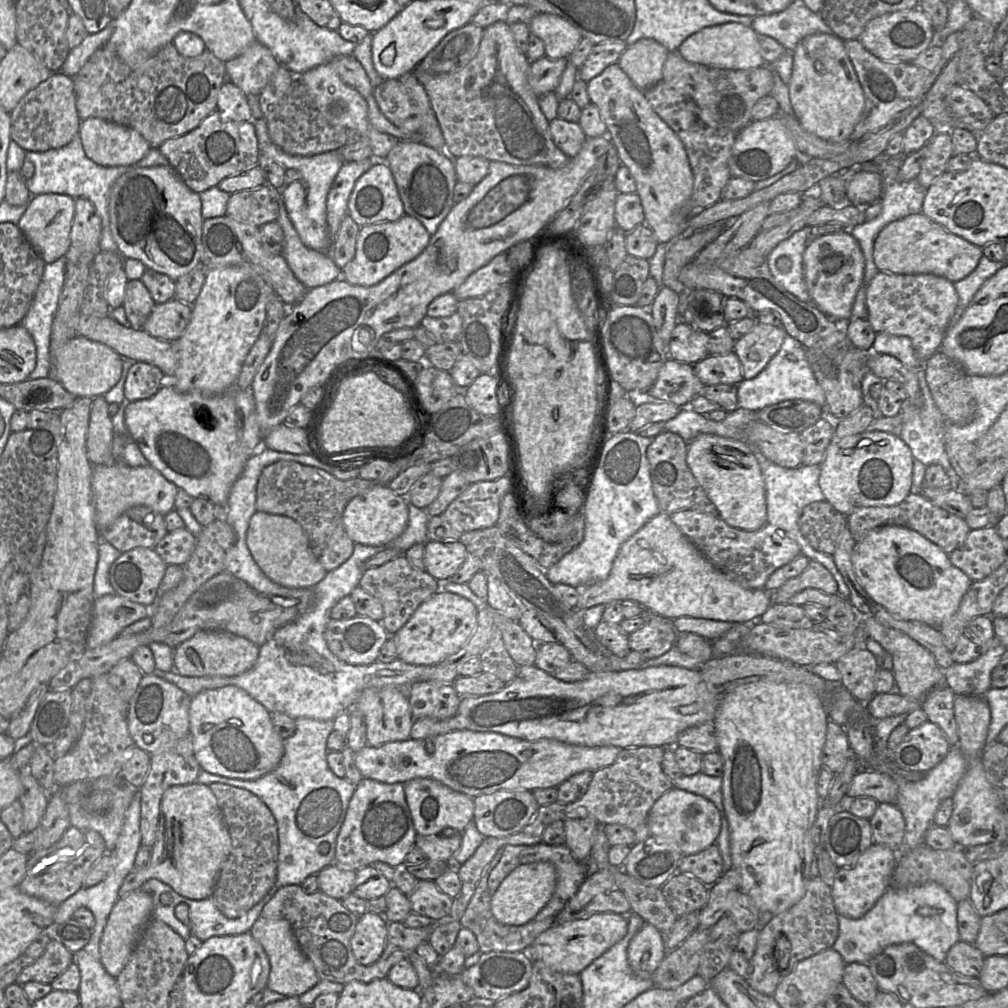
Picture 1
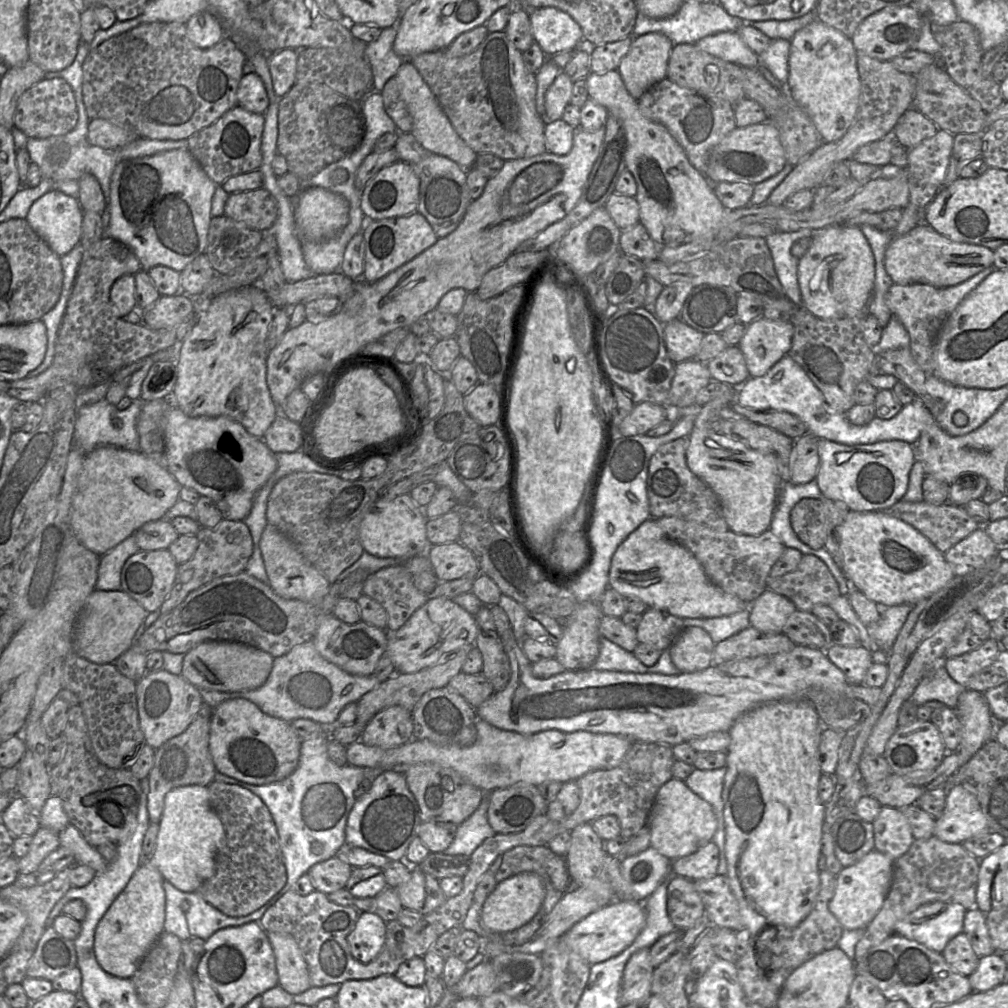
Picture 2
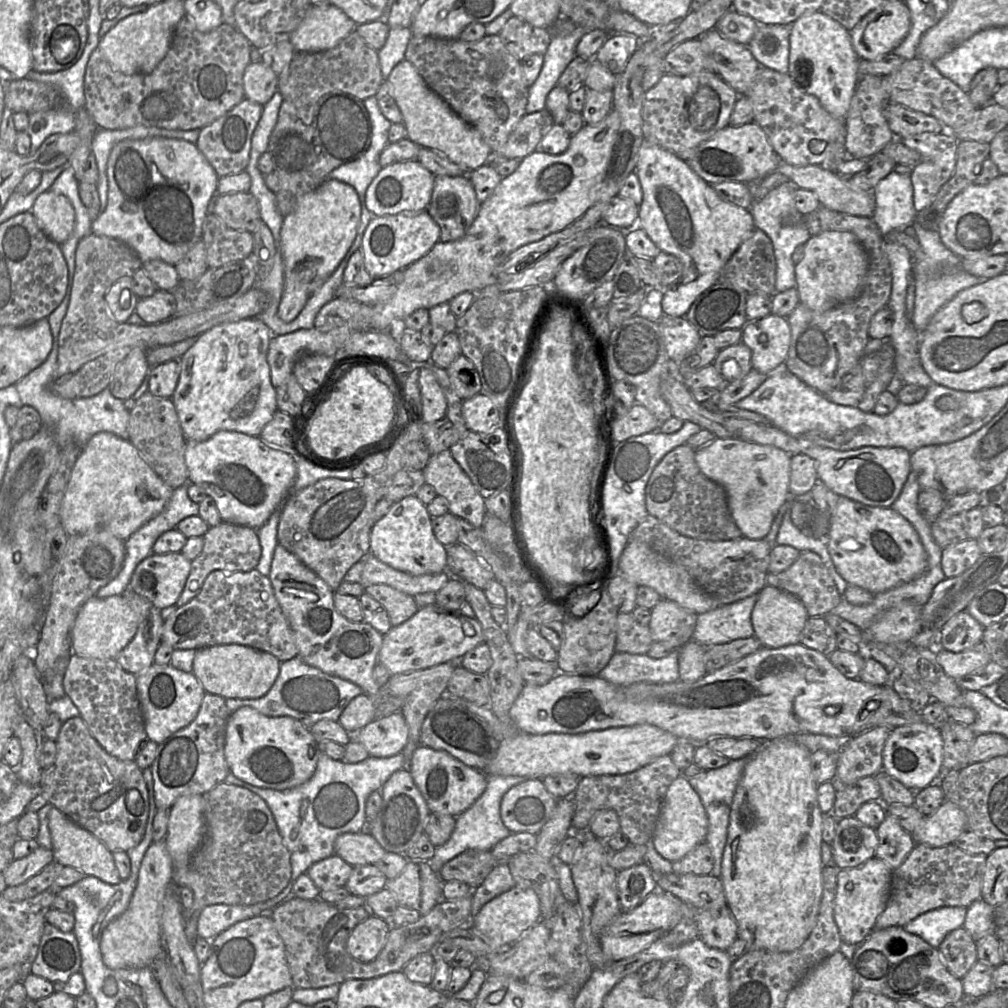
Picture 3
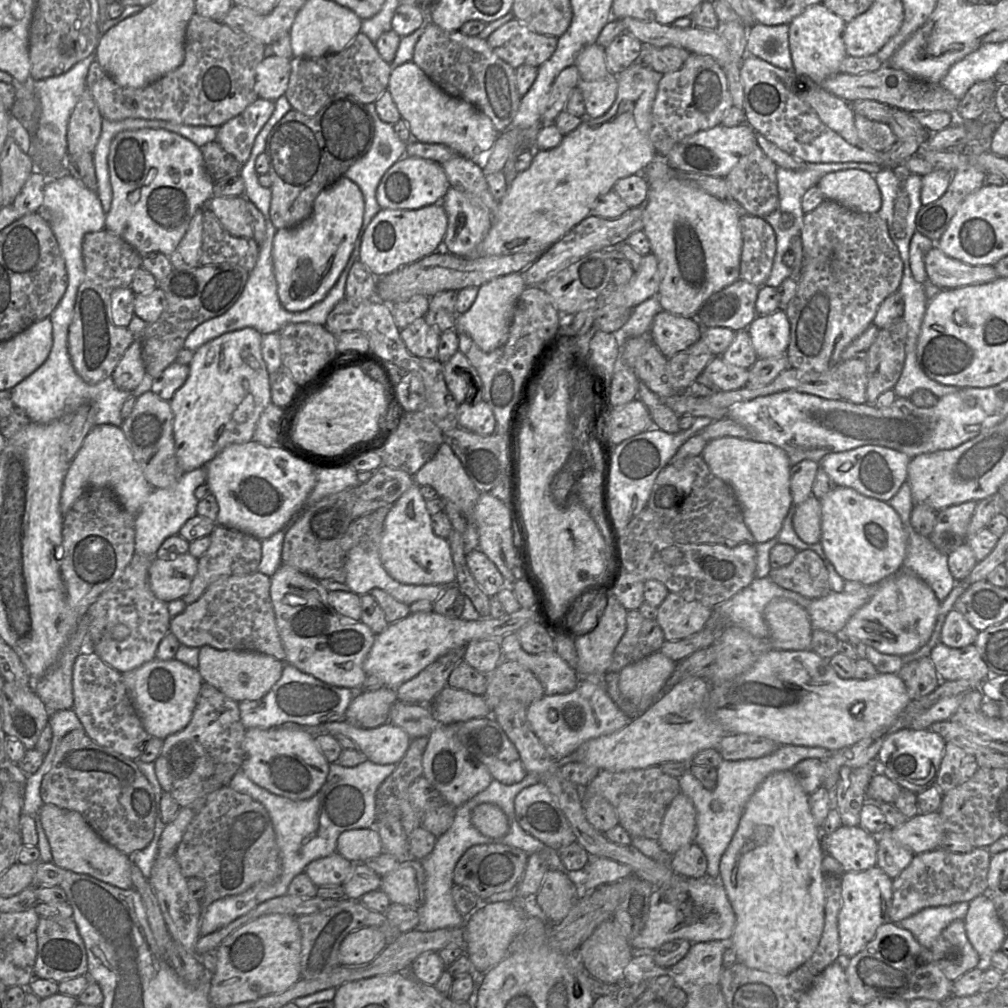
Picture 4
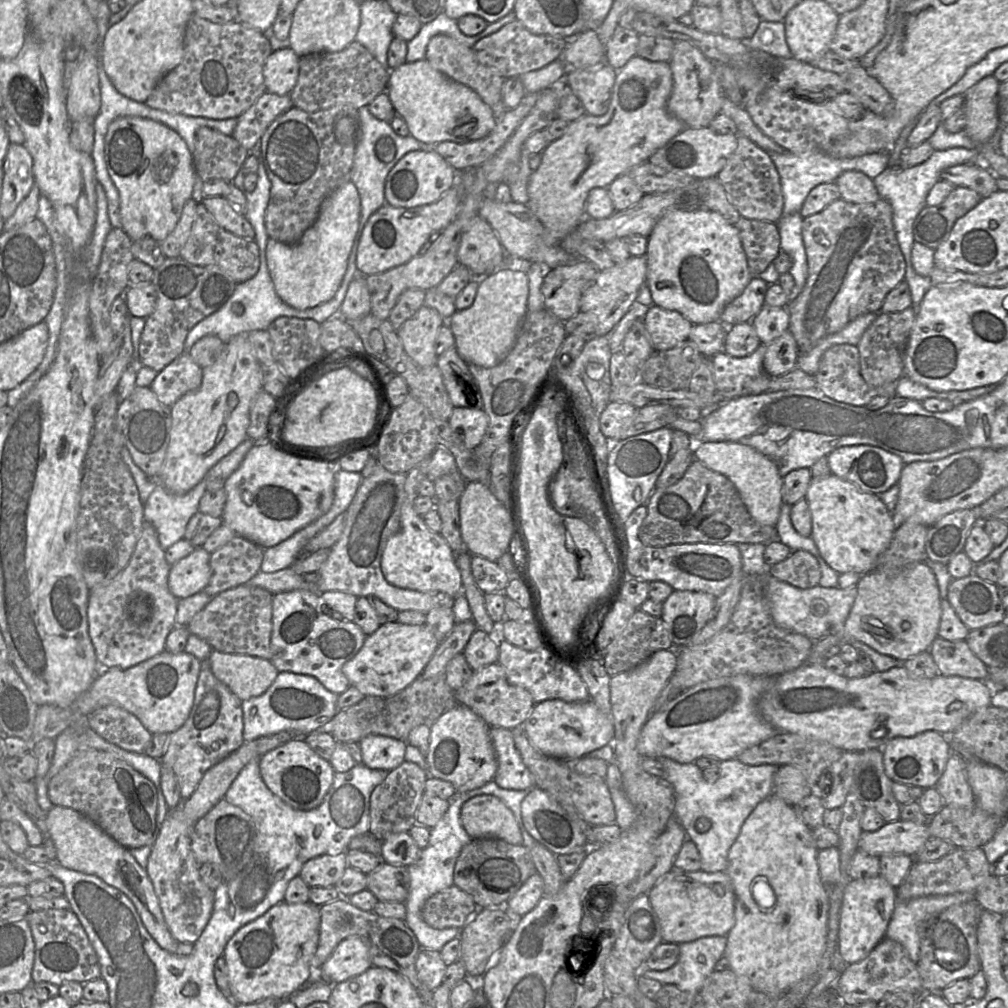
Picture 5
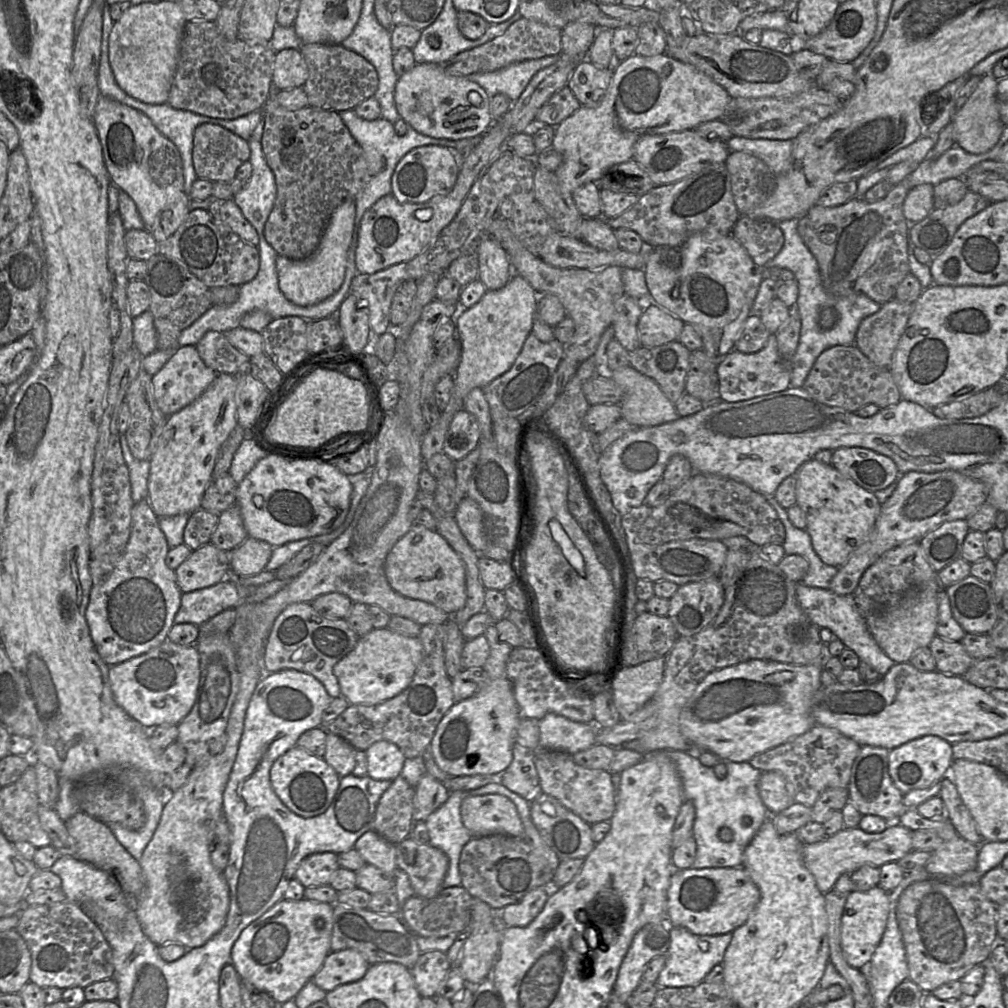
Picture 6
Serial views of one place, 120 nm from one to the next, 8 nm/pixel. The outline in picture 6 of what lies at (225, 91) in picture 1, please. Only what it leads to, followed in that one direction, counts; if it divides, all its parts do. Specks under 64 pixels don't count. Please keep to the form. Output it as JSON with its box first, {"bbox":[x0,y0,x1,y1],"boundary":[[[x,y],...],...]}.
{"bbox":[272,48,308,90],"boundary":[[[288,48],[275,54],[272,83],[280,90],[303,86],[308,67],[299,49]]]}

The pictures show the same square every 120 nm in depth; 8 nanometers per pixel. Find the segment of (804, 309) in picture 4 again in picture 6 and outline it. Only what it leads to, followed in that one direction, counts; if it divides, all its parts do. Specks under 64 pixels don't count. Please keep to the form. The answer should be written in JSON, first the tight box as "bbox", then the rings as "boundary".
{"bbox":[798,181,910,305],"boundary":[[[901,181],[882,199],[869,202],[853,197],[834,207],[815,205],[798,220],[798,233],[818,262],[824,287],[834,294],[858,292],[883,305],[894,298],[898,285],[910,273],[908,233],[910,223],[904,216],[903,203],[909,192]]]}

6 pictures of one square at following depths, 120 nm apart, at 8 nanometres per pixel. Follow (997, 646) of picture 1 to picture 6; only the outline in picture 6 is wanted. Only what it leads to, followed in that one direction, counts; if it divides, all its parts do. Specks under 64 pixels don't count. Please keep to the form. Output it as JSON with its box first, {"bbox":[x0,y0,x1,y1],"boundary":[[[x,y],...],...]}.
{"bbox":[929,636,974,676],"boundary":[[[935,636],[929,644],[936,670],[962,676],[974,663],[960,641],[949,641]]]}

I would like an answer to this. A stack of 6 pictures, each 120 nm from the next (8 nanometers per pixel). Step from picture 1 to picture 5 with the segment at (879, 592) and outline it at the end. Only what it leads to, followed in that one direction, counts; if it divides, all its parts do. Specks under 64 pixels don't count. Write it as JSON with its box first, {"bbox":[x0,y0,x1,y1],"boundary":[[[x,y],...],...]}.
{"bbox":[805,474,897,575],"boundary":[[[830,474],[825,477],[812,477],[805,499],[812,517],[811,538],[825,562],[839,574],[854,572],[864,575],[872,571],[897,528],[891,512],[879,496],[862,491],[856,484]]]}

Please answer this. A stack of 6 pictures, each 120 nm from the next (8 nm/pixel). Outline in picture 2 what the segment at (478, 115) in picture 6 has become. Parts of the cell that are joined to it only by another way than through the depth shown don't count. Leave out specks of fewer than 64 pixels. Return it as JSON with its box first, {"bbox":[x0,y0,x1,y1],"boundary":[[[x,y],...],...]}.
{"bbox":[395,60,478,170],"boundary":[[[410,60],[403,61],[399,66],[395,79],[401,99],[412,118],[411,133],[422,147],[453,160],[465,170],[473,168],[478,154],[457,134],[435,95]]]}

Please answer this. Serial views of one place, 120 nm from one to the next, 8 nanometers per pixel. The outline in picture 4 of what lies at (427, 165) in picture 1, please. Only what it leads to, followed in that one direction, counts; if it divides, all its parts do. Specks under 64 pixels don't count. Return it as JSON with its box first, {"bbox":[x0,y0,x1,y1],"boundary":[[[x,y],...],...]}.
{"bbox":[441,187,492,258],"boundary":[[[450,187],[441,201],[448,217],[444,244],[449,253],[475,258],[474,251],[492,226],[487,208],[477,199]]]}

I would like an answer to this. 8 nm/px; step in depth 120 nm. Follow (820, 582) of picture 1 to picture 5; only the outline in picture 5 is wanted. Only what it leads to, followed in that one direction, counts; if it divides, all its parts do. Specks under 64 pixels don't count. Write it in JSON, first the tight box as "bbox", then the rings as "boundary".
{"bbox":[769,550,821,589],"boundary":[[[797,550],[783,561],[769,567],[769,575],[801,589],[819,584],[821,569],[817,559],[807,551]]]}

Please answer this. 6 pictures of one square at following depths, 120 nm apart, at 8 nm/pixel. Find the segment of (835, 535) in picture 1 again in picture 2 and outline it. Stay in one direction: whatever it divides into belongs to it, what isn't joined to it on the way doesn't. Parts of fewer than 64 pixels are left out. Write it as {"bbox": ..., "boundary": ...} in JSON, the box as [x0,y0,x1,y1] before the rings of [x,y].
{"bbox":[790,499,827,549],"boundary":[[[801,499],[790,514],[797,537],[812,549],[820,549],[826,540],[827,508],[822,499]]]}

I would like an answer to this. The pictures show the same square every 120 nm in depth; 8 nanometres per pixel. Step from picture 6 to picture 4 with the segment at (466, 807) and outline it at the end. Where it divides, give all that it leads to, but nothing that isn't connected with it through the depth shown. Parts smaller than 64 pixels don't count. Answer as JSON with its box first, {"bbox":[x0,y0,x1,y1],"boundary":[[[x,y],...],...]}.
{"bbox":[471,803,509,838],"boundary":[[[482,803],[476,806],[472,811],[471,821],[478,831],[491,838],[501,838],[509,830],[505,812],[493,803]]]}

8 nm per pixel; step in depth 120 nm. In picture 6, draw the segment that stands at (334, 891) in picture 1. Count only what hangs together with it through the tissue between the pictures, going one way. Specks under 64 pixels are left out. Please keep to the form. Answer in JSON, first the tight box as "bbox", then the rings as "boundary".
{"bbox":[294,852,339,888],"boundary":[[[334,852],[314,853],[304,858],[294,875],[305,888],[329,885],[339,868],[338,854]]]}

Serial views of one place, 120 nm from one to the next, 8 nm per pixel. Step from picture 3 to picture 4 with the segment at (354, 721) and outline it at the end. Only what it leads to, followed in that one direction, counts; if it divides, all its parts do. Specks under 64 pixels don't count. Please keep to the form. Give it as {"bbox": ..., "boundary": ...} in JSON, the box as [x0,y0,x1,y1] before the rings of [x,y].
{"bbox":[344,687,398,728],"boundary":[[[382,687],[376,691],[356,692],[344,719],[360,728],[374,728],[389,722],[389,712],[398,701],[396,690]]]}

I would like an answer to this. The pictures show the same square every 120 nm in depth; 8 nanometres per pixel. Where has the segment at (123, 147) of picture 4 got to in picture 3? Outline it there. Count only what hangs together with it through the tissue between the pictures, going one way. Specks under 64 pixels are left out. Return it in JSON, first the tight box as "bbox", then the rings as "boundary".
{"bbox":[91,137,219,265],"boundary":[[[164,137],[120,141],[110,152],[107,178],[107,206],[93,220],[91,233],[126,243],[136,252],[142,263],[159,259],[172,265],[176,265],[201,240],[203,222],[210,200],[216,197],[219,177],[195,144]]]}

